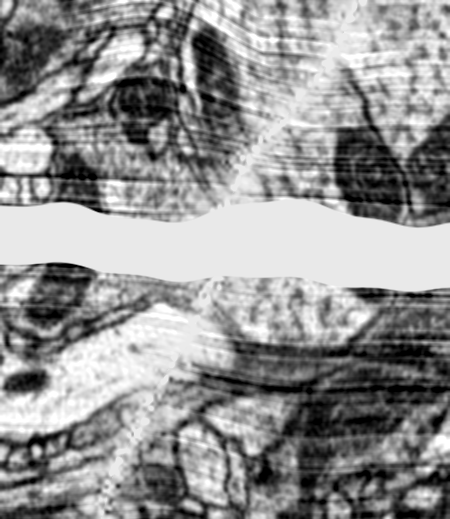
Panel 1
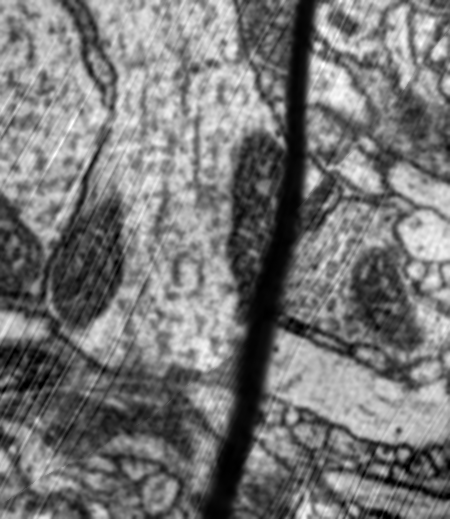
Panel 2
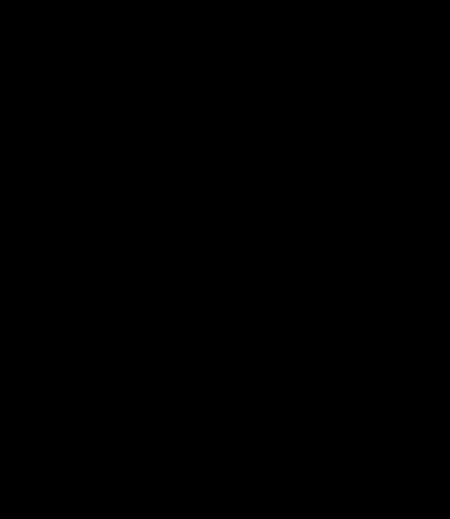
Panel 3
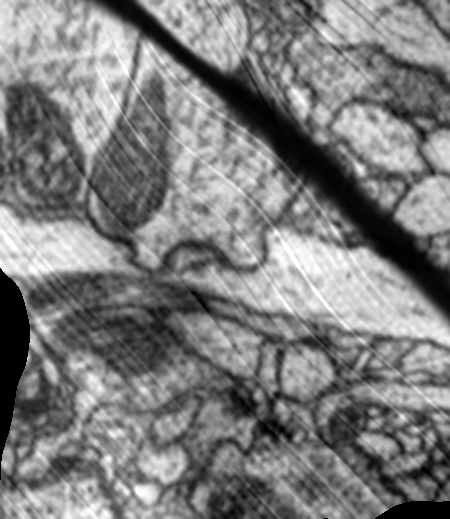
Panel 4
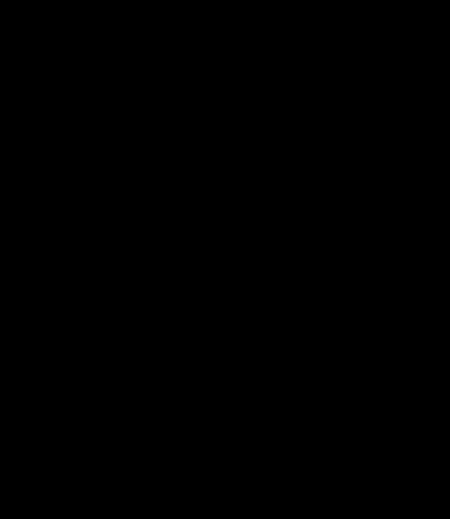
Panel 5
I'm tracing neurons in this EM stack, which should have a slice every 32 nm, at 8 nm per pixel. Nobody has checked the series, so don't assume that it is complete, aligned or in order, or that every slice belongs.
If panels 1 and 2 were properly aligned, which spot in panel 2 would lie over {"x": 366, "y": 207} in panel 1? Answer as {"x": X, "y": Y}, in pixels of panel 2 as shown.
{"x": 91, "y": 304}

